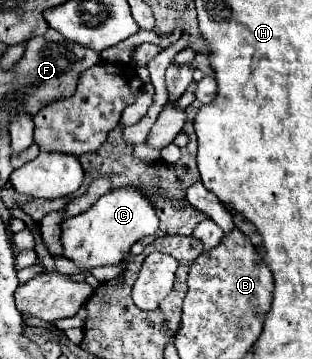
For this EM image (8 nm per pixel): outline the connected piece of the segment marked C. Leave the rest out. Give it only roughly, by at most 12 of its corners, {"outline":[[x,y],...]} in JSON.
{"outline":[[135,185],[63,221],[63,257],[83,271],[119,265],[155,235],[157,209]]}

